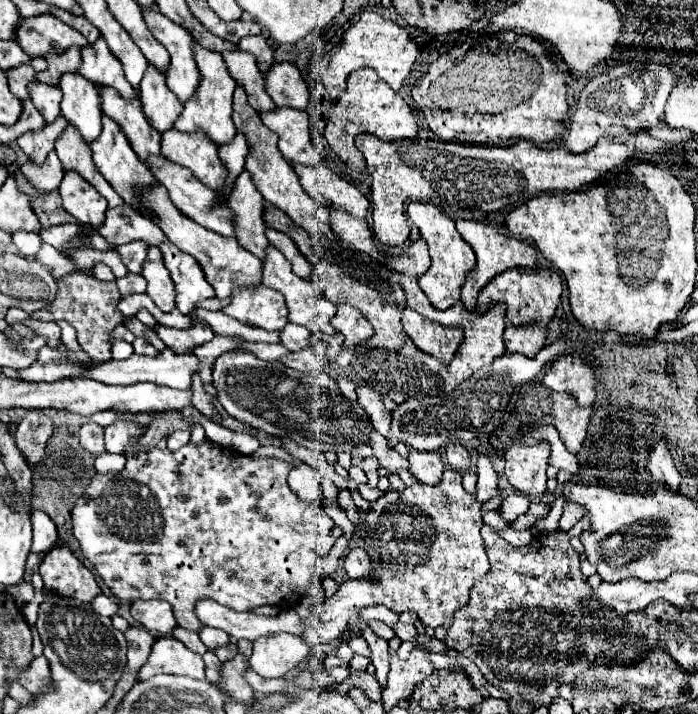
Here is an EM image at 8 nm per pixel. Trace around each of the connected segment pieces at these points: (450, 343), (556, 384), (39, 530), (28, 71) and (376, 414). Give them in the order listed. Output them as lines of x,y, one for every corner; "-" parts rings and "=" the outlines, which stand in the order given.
405,309
403,313
403,327
421,351
441,359
443,363
451,363
459,343
463,343
461,329
443,327
411,309
=
559,355
541,375
541,383
553,391
573,393
579,405
593,405
597,397
593,369
577,355
=
39,509
31,511
31,523
33,523
33,545
31,545
31,551
33,553
39,553
39,551
47,553
57,543
55,523
=
25,65
25,67
15,67
11,71
7,71
7,79
9,79
9,87
11,87
11,93
19,99
29,99
29,83
37,81
35,79
37,75
37,69
33,65
=
361,385
361,387
357,387
357,397
359,397
359,403
363,403
363,407
367,409
375,429
381,435
385,435
385,427
391,423
391,413
385,409
381,395
375,393
369,385

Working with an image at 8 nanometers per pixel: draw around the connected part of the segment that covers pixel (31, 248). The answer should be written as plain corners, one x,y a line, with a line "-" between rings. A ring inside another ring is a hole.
13,233
13,243
17,245
19,253
25,257
33,257
41,249
39,233

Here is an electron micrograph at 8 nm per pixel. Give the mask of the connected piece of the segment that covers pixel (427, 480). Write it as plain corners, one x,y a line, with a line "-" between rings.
409,451
409,473
425,485
435,485
441,479
441,473
445,471
445,463
437,453
421,453
421,451

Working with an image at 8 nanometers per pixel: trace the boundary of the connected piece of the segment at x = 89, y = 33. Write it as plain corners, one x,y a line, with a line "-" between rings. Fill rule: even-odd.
55,7
55,11
51,9
51,15
55,15
57,19
61,19
63,23
69,23
71,27
75,27
89,43
95,43
101,37
101,33
91,23
87,23
87,19
83,19
79,15
71,15
69,11
63,11
63,9
57,9
57,7

